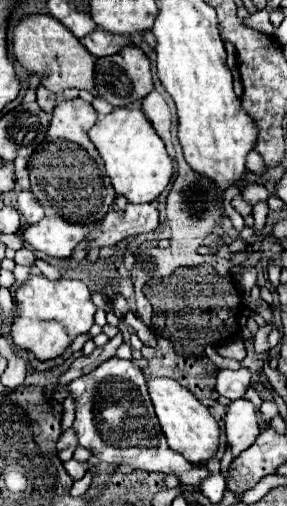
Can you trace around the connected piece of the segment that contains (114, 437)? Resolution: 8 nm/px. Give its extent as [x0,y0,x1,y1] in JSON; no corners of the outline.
[68,360,210,490]

